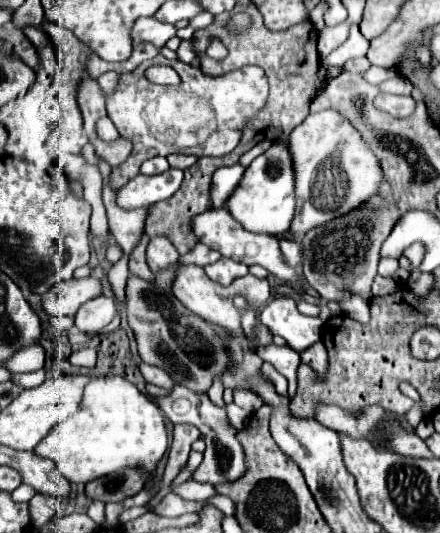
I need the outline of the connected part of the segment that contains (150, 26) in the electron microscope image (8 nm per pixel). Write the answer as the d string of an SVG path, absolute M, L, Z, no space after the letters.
M138 18L136 26L132 28L134 44L140 40L148 40L156 46L164 46L172 36L176 36L176 26L168 22L160 22L158 18Z

